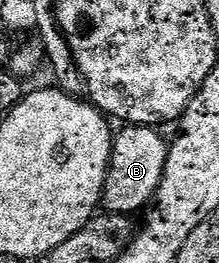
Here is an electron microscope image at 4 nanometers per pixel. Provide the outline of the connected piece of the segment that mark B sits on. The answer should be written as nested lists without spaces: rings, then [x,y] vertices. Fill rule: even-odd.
[[[122,125],[113,140],[113,155],[109,161],[109,171],[105,190],[101,194],[104,209],[110,214],[136,215],[144,211],[157,194],[163,180],[163,168],[167,164],[170,143],[152,126]]]

